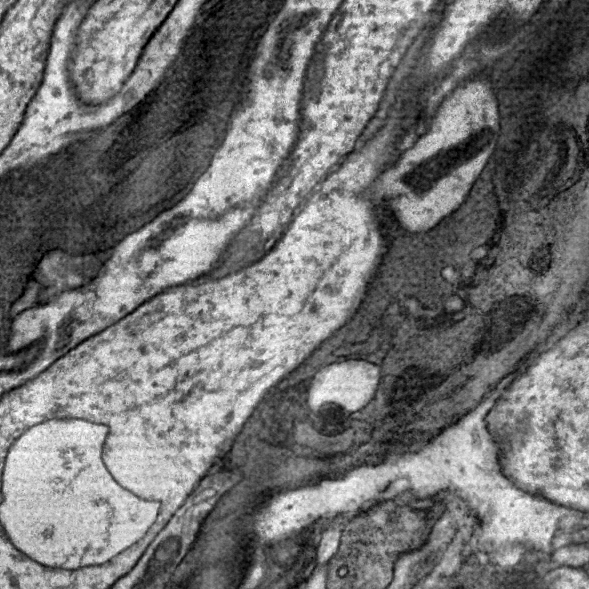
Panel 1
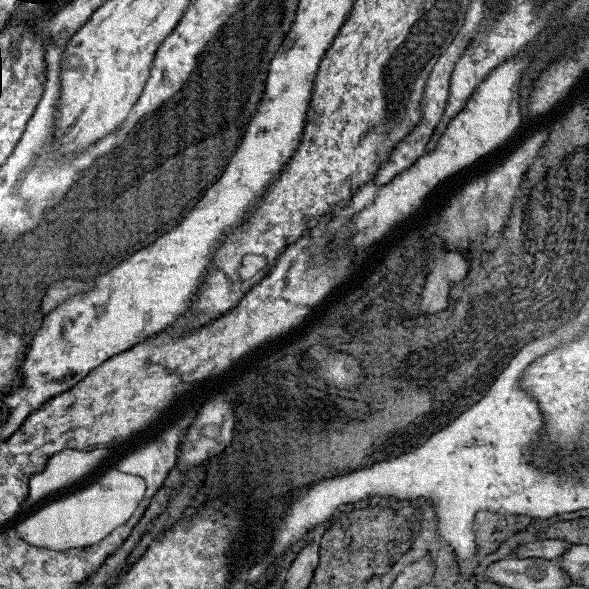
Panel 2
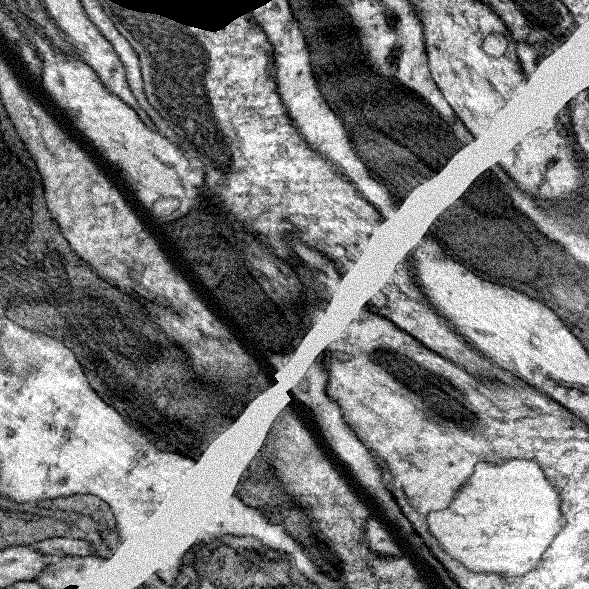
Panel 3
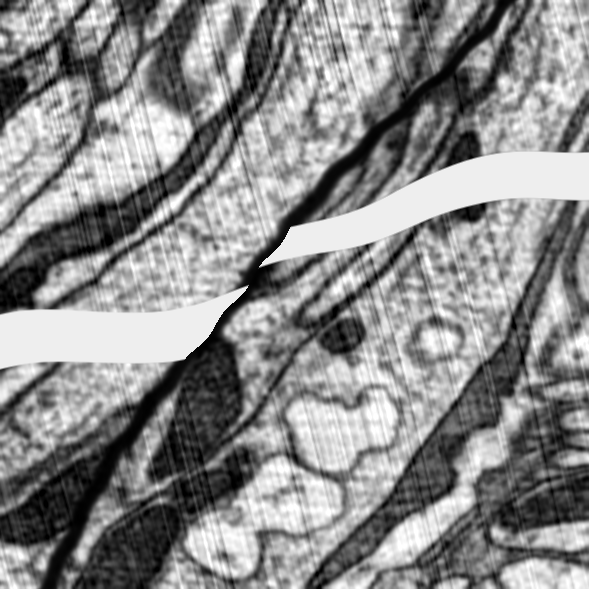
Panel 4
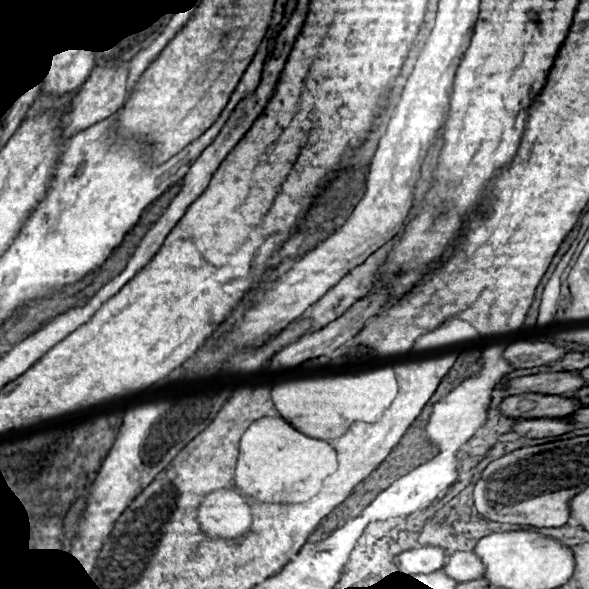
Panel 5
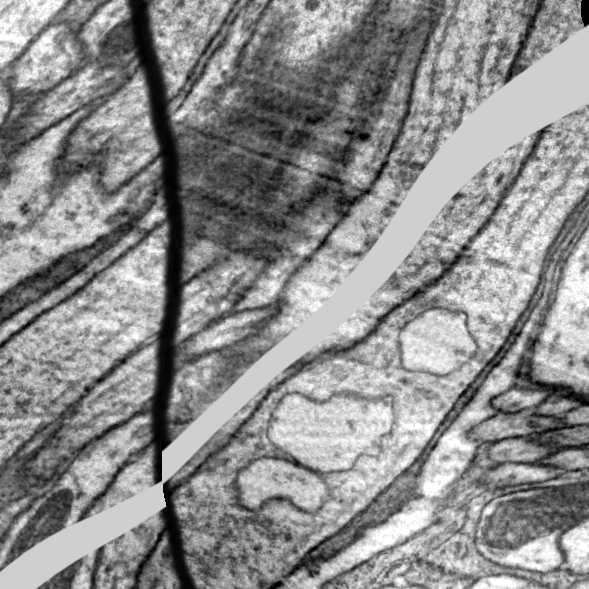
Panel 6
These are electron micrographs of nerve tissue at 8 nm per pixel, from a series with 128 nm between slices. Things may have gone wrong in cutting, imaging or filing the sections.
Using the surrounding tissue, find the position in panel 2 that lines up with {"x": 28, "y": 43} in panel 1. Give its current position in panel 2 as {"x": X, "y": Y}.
{"x": 32, "y": 48}

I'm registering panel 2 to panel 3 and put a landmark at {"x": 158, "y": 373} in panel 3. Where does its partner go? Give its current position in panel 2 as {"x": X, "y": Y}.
{"x": 425, "y": 385}

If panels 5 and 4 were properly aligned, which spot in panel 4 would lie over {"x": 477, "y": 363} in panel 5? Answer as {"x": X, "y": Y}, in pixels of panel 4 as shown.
{"x": 482, "y": 403}

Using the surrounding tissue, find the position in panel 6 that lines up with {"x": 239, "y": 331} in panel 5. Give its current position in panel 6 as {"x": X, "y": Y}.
{"x": 198, "y": 297}

